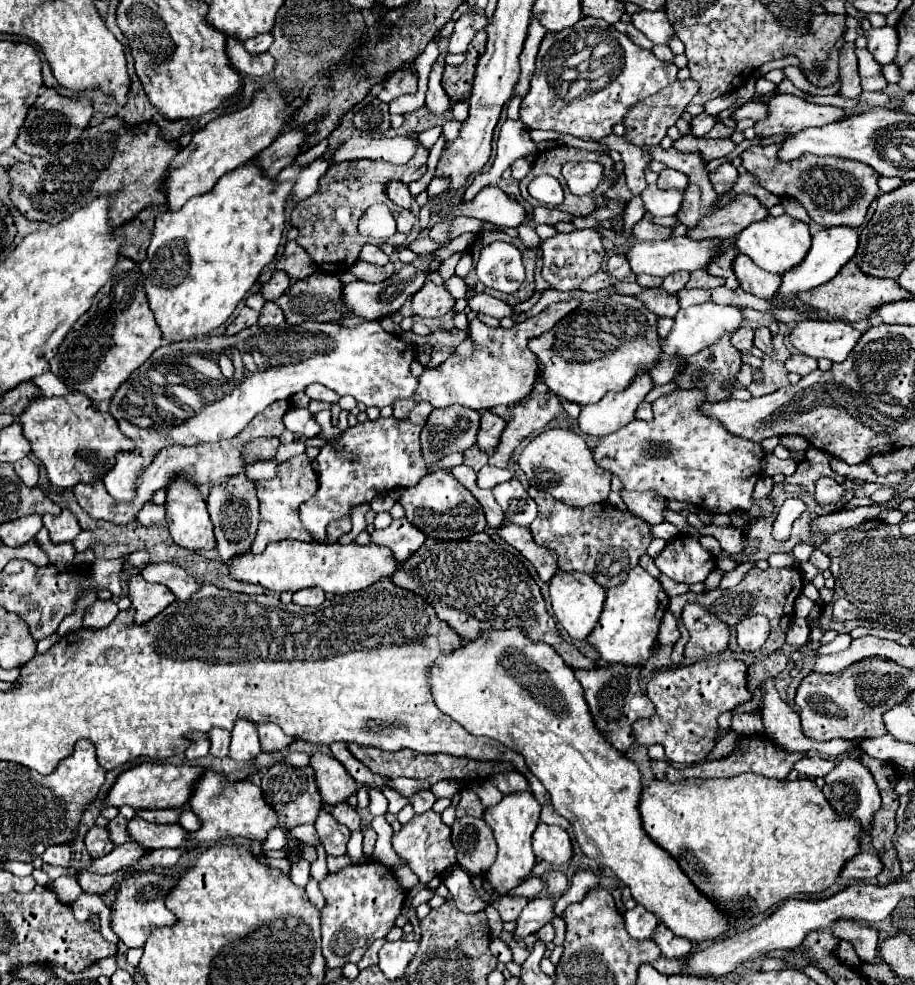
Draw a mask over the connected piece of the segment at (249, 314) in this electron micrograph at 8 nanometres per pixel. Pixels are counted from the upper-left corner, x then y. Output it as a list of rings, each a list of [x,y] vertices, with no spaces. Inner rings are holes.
[[[244,306],[244,308],[240,310],[240,314],[234,318],[234,322],[232,322],[232,324],[226,328],[226,336],[238,334],[240,330],[244,330],[244,328],[248,328],[248,326],[256,324],[256,320],[258,320],[258,312],[254,312],[252,308]]]

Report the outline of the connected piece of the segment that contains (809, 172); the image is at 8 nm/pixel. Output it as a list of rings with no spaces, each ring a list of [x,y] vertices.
[[[780,144],[750,146],[740,154],[742,166],[752,172],[752,176],[756,176],[760,186],[776,196],[796,198],[808,210],[810,218],[824,228],[858,228],[864,222],[870,202],[880,194],[878,174],[870,166],[844,158],[820,158],[814,154],[804,154],[800,160],[782,162],[776,158],[778,148]]]

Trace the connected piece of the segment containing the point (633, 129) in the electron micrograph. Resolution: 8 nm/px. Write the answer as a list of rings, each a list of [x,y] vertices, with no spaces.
[[[688,78],[686,82],[676,80],[668,88],[662,88],[660,92],[656,92],[652,96],[648,96],[646,100],[634,104],[624,118],[624,126],[628,128],[626,140],[630,140],[636,146],[640,146],[640,144],[650,144],[650,146],[660,144],[660,140],[666,136],[666,130],[676,124],[676,120],[682,116],[682,112],[686,110],[686,106],[690,104],[690,100],[694,98],[696,92],[698,92],[698,84],[692,78]]]

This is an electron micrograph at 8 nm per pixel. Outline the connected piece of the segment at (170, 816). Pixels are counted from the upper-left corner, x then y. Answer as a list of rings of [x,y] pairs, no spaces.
[[[172,808],[172,810],[142,810],[138,812],[140,818],[144,818],[146,822],[160,822],[160,824],[168,824],[168,822],[178,822],[180,810]]]

